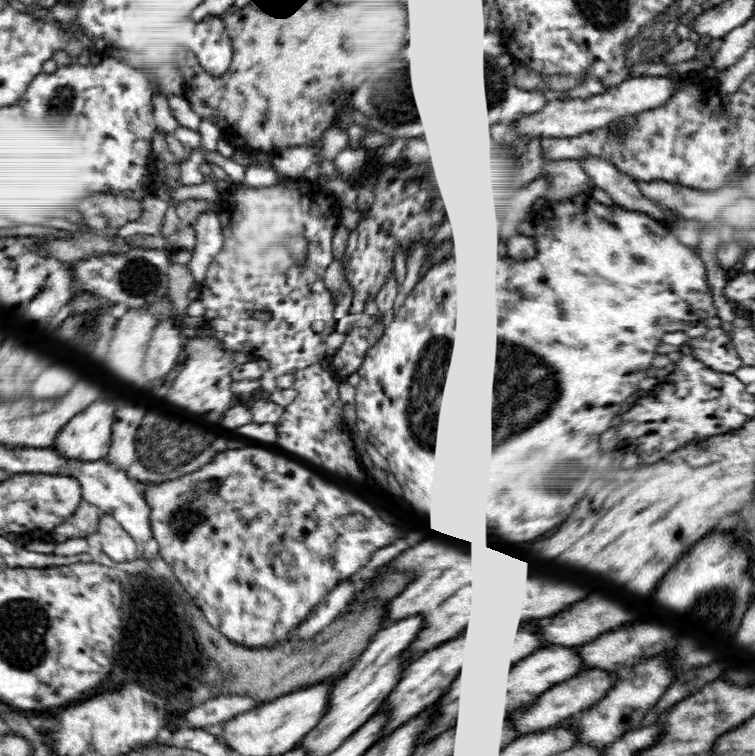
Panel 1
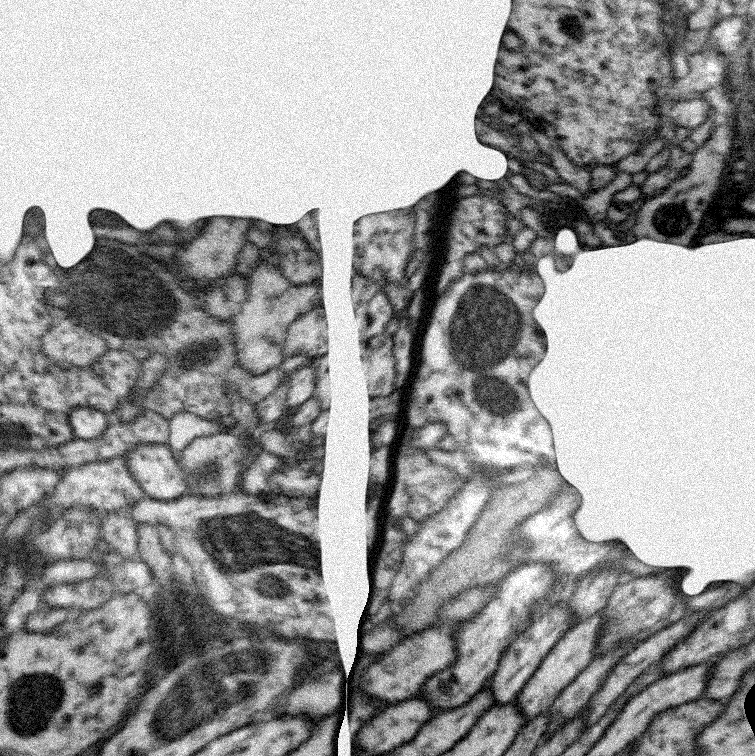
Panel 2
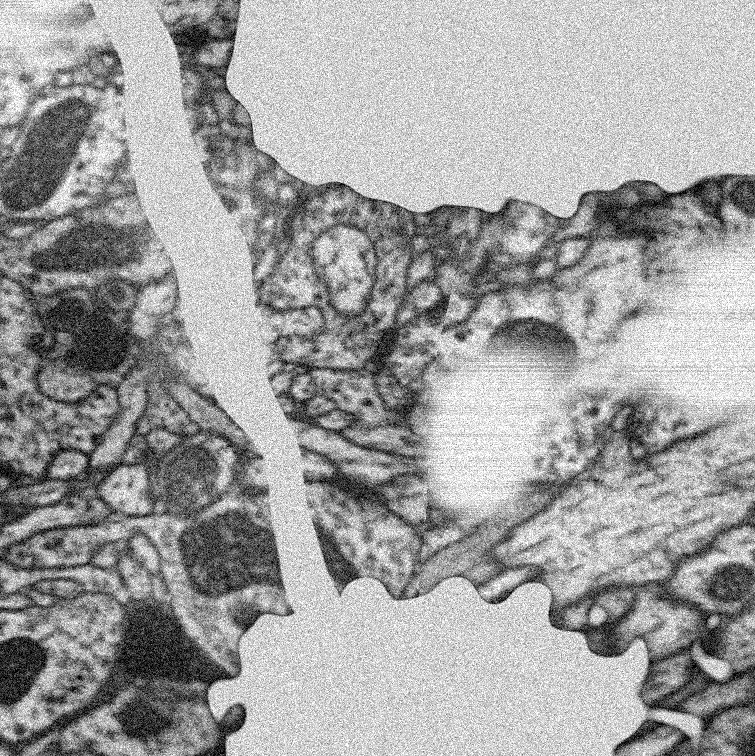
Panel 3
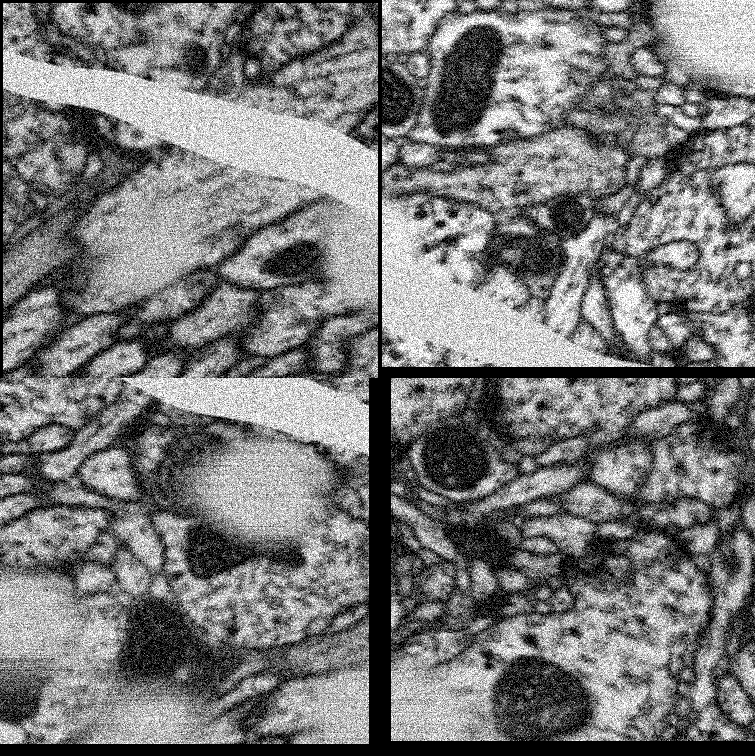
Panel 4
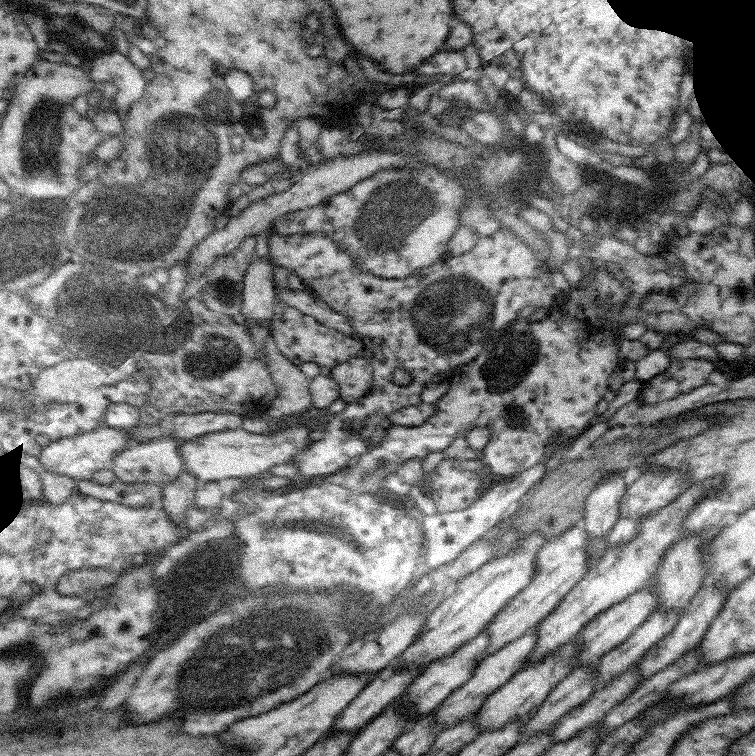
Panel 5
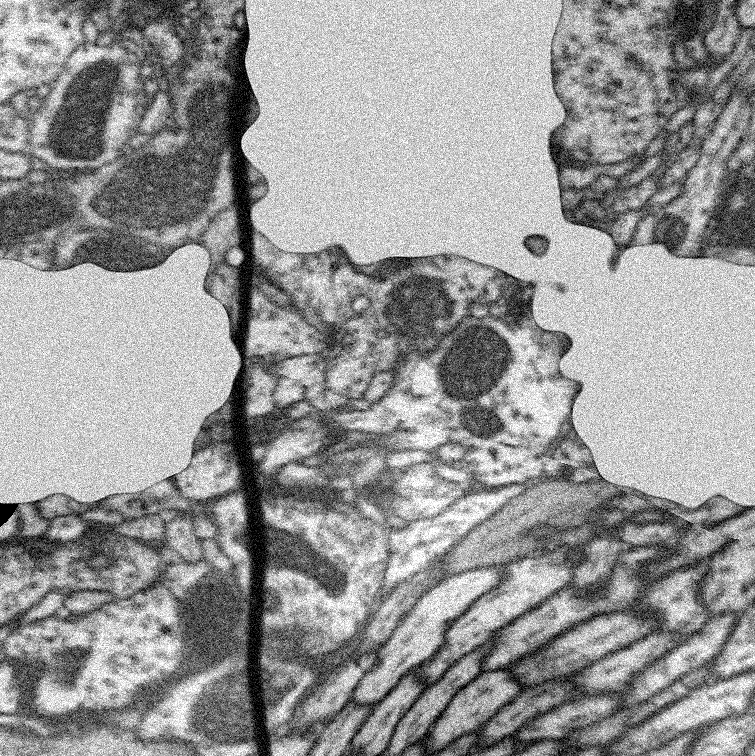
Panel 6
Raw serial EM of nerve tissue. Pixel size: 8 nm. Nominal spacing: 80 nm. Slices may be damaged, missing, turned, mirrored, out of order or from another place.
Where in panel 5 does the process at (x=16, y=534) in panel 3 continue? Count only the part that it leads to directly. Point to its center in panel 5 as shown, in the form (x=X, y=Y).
(x=159, y=461)

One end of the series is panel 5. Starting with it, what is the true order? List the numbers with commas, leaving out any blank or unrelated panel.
5, 6, 2, 3, 4, 1

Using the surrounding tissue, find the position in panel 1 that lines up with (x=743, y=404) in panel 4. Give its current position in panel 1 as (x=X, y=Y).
(x=745, y=78)

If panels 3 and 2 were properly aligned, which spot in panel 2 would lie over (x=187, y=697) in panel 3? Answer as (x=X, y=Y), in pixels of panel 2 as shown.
(x=226, y=667)

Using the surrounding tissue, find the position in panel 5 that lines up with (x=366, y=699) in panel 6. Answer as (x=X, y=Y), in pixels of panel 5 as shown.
(x=394, y=674)

